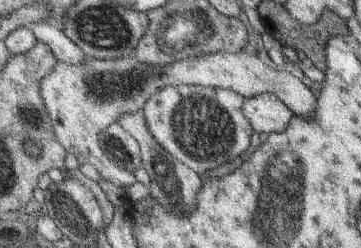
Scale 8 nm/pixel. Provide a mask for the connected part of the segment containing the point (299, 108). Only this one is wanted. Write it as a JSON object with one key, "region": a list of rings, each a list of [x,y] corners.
{"region":[[[216,52],[203,57],[192,57],[174,62],[164,67],[159,67],[159,71],[165,74],[166,86],[177,85],[201,85],[204,87],[221,87],[229,91],[240,92],[241,96],[251,98],[261,93],[269,93],[282,101],[295,117],[305,121],[314,116],[316,110],[316,96],[304,82],[294,75],[284,71],[275,70],[269,67],[265,58],[250,56],[246,53],[232,54],[227,52]]]}

